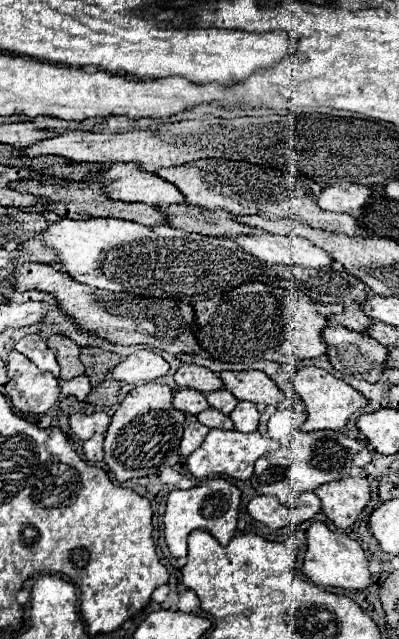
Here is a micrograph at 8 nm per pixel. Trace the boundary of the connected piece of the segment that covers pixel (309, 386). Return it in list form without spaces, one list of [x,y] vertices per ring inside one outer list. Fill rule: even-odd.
[[[304,366],[292,374],[292,382],[296,386],[296,392],[302,396],[308,412],[308,420],[304,422],[302,430],[312,432],[312,430],[342,430],[348,422],[348,418],[368,406],[368,400],[354,390],[350,384],[334,378],[326,370],[320,370],[316,366]]]

